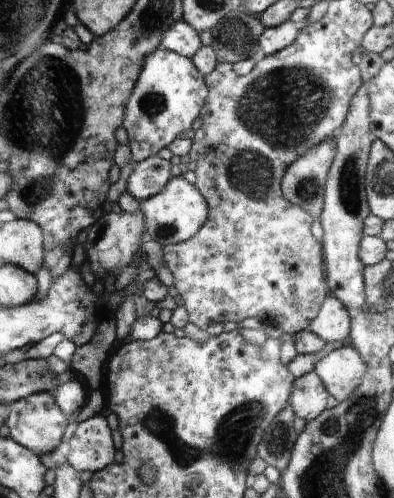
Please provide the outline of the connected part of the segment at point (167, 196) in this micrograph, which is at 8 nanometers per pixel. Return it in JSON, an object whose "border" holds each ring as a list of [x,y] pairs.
{"border":[[[174,177],[158,196],[141,203],[147,235],[160,242],[162,246],[180,244],[192,240],[207,224],[210,217],[210,205],[203,191],[186,178]]]}

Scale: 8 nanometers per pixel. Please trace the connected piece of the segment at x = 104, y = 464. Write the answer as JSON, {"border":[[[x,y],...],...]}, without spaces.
{"border":[[[107,413],[98,414],[78,423],[77,431],[69,442],[67,453],[69,462],[80,472],[103,471],[116,463],[118,450],[114,444],[114,434],[112,434]]]}

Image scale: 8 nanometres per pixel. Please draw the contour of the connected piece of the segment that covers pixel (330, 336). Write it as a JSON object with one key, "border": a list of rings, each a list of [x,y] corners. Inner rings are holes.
{"border":[[[332,295],[322,301],[316,318],[306,330],[313,332],[329,345],[334,342],[347,342],[351,336],[351,324],[348,308]]]}

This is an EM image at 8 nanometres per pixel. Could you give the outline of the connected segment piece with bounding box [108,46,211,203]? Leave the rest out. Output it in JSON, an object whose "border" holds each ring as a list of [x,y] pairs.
{"border":[[[164,46],[148,57],[128,106],[126,130],[132,142],[129,146],[134,151],[134,163],[124,166],[121,177],[112,184],[112,194],[108,194],[110,202],[120,202],[121,194],[129,191],[129,178],[136,170],[137,164],[157,155],[160,150],[169,148],[180,138],[180,134],[183,136],[186,130],[192,128],[192,124],[201,118],[210,94],[207,77],[199,66],[196,66],[194,59],[168,50]]]}

